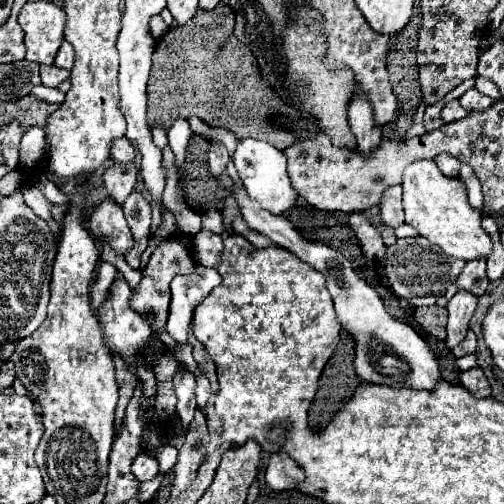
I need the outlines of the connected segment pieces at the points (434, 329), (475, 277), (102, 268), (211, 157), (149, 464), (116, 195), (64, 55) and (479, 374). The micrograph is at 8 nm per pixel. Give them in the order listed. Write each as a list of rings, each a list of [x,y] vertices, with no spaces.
[[[442,306],[416,308],[414,320],[434,338],[438,338],[438,340],[446,338],[446,308],[442,308]]]
[[[470,260],[462,274],[456,278],[454,282],[458,286],[458,290],[466,290],[472,292],[476,298],[480,298],[486,288],[488,288],[488,276],[486,276],[486,260]]]
[[[100,262],[98,270],[96,270],[96,278],[90,288],[90,304],[94,310],[98,310],[102,306],[102,302],[108,298],[110,288],[116,282],[116,278],[118,278],[118,270],[108,262]]]
[[[212,144],[210,146],[210,152],[208,152],[208,166],[210,166],[210,174],[220,180],[222,174],[226,172],[228,168],[228,162],[230,162],[230,154],[224,146],[220,144]]]
[[[138,454],[132,462],[132,474],[138,482],[150,480],[158,474],[158,462],[154,458],[146,458],[144,454]]]
[[[128,162],[128,164],[112,164],[104,172],[104,184],[106,184],[108,196],[116,204],[124,204],[124,200],[130,196],[130,192],[133,192],[137,178],[138,170],[134,166],[134,162]]]
[[[64,40],[62,42],[62,46],[60,46],[60,50],[58,50],[58,54],[56,54],[56,62],[54,62],[58,68],[72,68],[72,64],[74,64],[74,50],[72,50],[72,46]]]
[[[470,368],[470,370],[464,370],[460,374],[460,384],[468,390],[472,390],[478,398],[484,398],[484,396],[490,396],[490,384],[484,376],[484,372],[480,368]]]

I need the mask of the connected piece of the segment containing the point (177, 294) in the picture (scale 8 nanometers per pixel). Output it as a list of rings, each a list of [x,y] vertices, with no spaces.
[[[198,266],[194,274],[176,276],[172,280],[172,302],[166,332],[172,336],[176,346],[188,344],[188,330],[192,324],[194,308],[222,282],[220,274],[212,268]]]

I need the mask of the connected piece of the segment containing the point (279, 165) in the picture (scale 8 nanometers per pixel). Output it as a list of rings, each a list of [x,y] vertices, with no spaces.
[[[242,138],[238,142],[234,156],[232,156],[232,162],[234,162],[238,176],[240,176],[242,184],[246,186],[248,194],[264,210],[268,210],[272,214],[284,214],[296,204],[296,192],[288,184],[288,176],[286,176],[286,158],[272,144],[262,142],[262,140],[254,140],[254,138]]]

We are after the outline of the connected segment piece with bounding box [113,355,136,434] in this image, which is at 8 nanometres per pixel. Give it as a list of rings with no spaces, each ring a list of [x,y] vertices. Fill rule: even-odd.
[[[120,356],[113,357],[116,369],[116,384],[118,384],[118,392],[120,392],[120,398],[118,398],[118,406],[116,406],[116,420],[114,420],[114,430],[118,434],[120,426],[122,426],[122,420],[124,420],[124,410],[128,406],[128,402],[132,400],[132,394],[136,390],[136,375],[124,368],[124,364]]]

